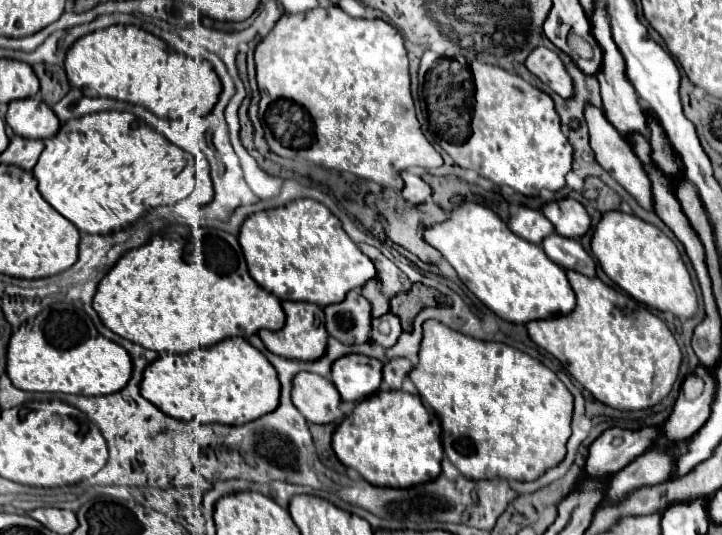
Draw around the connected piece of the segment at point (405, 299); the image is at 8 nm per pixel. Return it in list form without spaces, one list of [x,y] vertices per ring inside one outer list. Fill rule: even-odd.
[[[414,284],[408,292],[404,294],[396,294],[390,300],[390,312],[394,316],[400,318],[402,322],[402,330],[410,330],[412,328],[412,320],[414,316],[426,308],[426,306],[436,306],[436,298],[434,298],[434,290],[426,288],[424,284]]]

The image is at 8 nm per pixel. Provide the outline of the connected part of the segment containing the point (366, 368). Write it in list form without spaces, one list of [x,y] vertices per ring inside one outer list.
[[[348,354],[332,364],[330,378],[344,402],[360,402],[378,392],[382,362],[362,354]]]

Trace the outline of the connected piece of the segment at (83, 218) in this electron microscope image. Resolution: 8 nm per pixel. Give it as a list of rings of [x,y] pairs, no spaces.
[[[116,110],[86,114],[62,124],[56,136],[44,140],[44,152],[40,154],[32,172],[38,180],[42,198],[78,230],[88,234],[116,232],[150,208],[176,204],[190,196],[194,190],[194,156],[168,142],[154,128],[148,128],[148,124],[130,112]]]

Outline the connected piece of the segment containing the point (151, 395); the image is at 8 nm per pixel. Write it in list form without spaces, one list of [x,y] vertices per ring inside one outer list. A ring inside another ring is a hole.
[[[228,338],[212,348],[192,352],[157,352],[158,358],[144,370],[140,392],[164,414],[178,420],[246,424],[278,406],[280,382],[274,366],[244,338]]]

